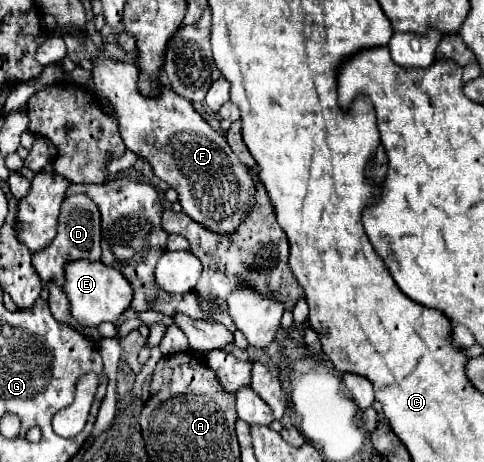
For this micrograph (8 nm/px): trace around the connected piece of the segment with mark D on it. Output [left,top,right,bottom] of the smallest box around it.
[32,194,100,288]

